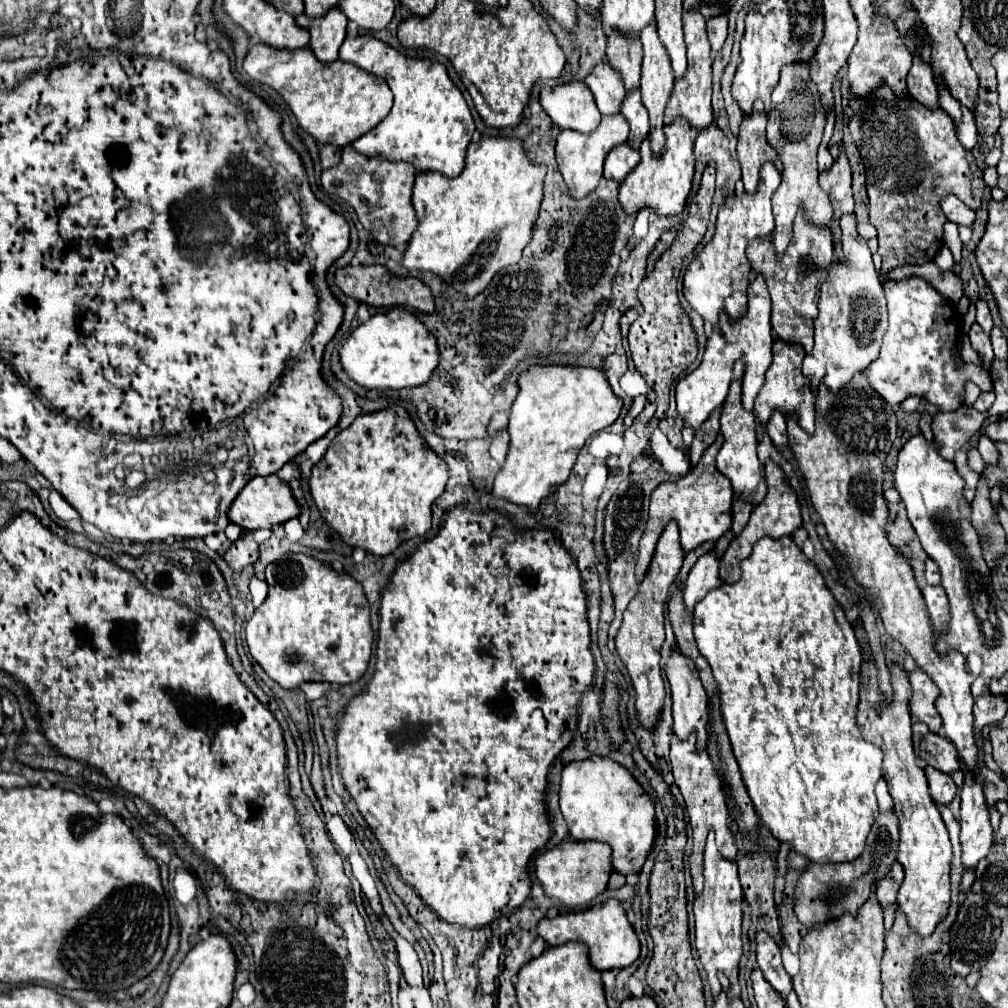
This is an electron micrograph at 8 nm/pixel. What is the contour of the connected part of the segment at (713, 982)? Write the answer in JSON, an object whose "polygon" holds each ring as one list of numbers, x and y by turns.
{"polygon":[[710,831,706,851,704,851,704,891,694,901,694,917,696,917,696,951,700,961,708,973,708,983,712,995,718,997,722,985,718,981,718,973,722,971,730,979,730,997,740,997,738,983,738,963,742,957,742,885,738,879,736,863,728,861,720,855,714,843,714,833]]}

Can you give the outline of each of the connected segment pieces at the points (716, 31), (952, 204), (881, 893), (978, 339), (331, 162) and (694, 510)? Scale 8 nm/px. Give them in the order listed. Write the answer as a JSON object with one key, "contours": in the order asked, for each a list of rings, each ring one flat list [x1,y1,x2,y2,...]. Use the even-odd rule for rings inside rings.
{"contours":[[[714,17,706,21,706,31,708,31,708,41,712,47,712,55,716,55,724,41,726,41,726,33,728,33,728,17]],[[948,193,946,197,942,197,940,205,942,205,944,215,946,215,950,221,958,223,958,225,972,225,974,219,976,219,976,213,974,213,970,207,966,207,966,205,964,205,958,197,954,197,952,193]],[[896,861,892,865,890,873,878,883,878,889,876,889,876,899,882,905,882,909,896,903,896,893,898,893,900,885,902,885,902,879,904,879,904,871,902,871,902,865]],[[974,323,972,329,968,331,968,337,970,337,970,343,972,343,974,351,978,351,978,355,980,355,980,363,982,363,980,367,990,371,992,361,994,361,994,353,992,353,992,343,990,343,988,333,984,333,978,323]],[[324,145,322,151,320,151,320,165,322,165,322,171,334,167,340,163,340,155,342,155,342,149,340,147,334,147,334,145]],[[722,435,716,437,716,441,704,451,700,463,696,467,692,467,688,471,686,477,672,481,672,483,662,483,650,497,650,517,646,523,646,531,640,539,640,547,638,547,638,563,636,563,636,583,642,583,644,573,648,571,654,547,658,537,662,535,664,527,670,521,676,521,680,527,680,545,684,549,684,553,694,551,698,545,706,543,706,541,718,541,732,525,732,513,730,513,730,505,732,505,732,485,730,481,716,471,716,455,720,451,722,445]]]}

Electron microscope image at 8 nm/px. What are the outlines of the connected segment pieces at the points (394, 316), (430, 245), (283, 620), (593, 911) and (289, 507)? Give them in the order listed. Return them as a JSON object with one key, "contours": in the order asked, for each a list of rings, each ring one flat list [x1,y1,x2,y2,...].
{"contours":[[[392,309,370,317,352,331,340,347,340,365,350,379,366,389,418,387,428,381,438,365,436,339,408,309]],[[482,137,478,143,470,143,466,153,466,167,456,179,448,179,438,173,420,173,416,177,412,195,418,227,402,255,402,265,410,271,416,269,438,275,446,285,464,297,476,297,482,293,482,289,486,289,486,285,500,269,518,263,522,249,528,245,542,201,544,173,546,169,542,165,534,165,526,157,520,139,502,137]],[[290,553,266,567,266,583,270,587,266,601,254,611,246,623,246,643,254,661,284,689,296,689,306,681,354,683,366,669,372,655,370,611,364,591,350,575,340,575,332,567,318,563,302,553]],[[608,899,602,905,594,905,586,911,578,913,566,913,558,915,554,919,542,919,538,923,538,937,542,937,548,945,562,945,568,941,578,941,588,945,590,965,598,971,610,971,610,969,624,969,632,965,640,955,640,943,632,929,632,925,626,919,626,913,616,899]],[[268,475,268,477,254,477,246,483,246,487,232,501,228,509,228,519,240,525,244,531,256,531,256,529,270,529,274,525,280,525,288,519,298,517,298,513,300,509,290,487,282,483,276,475]]]}

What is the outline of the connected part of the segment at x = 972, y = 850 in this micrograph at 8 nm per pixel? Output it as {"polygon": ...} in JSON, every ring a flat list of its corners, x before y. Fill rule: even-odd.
{"polygon":[[964,767,966,771,966,779,964,779,964,787,962,787,962,809,960,809,960,843,962,843,962,865,964,865,964,871,974,871,974,867,978,865,980,859,984,859,988,853,990,853,990,847,992,847,992,827,990,827,990,819,988,819,988,809,986,809,986,801,984,801,984,793,982,793,982,785,968,773,968,769]]}

